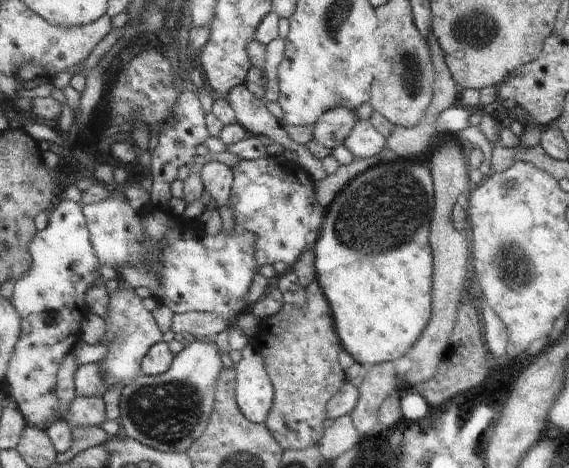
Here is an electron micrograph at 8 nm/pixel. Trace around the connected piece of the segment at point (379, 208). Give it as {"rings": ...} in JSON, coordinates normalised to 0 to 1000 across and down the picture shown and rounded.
{"rings":[[[708,340],[708,344],[696,344],[685,348],[671,348],[663,357],[652,359],[645,370],[636,370],[627,382],[622,382],[610,400],[601,404],[601,410],[594,417],[594,423],[583,434],[575,447],[575,455],[569,464],[569,481],[561,483],[564,491],[562,506],[557,515],[550,515],[550,526],[555,541],[555,560],[554,560],[554,575],[557,585],[557,598],[561,600],[561,609],[568,615],[571,630],[575,632],[575,643],[582,650],[582,665],[583,675],[589,677],[589,703],[591,709],[596,712],[598,731],[603,735],[605,748],[629,776],[634,778],[638,784],[654,784],[661,782],[663,778],[671,778],[677,774],[689,774],[696,771],[696,767],[703,767],[703,763],[714,763],[714,759],[724,748],[724,741],[729,741],[729,735],[738,726],[738,720],[745,714],[752,690],[757,686],[759,679],[759,665],[761,665],[761,641],[756,630],[759,630],[761,622],[761,590],[764,588],[764,562],[761,553],[761,538],[756,532],[756,485],[759,485],[759,472],[763,457],[763,442],[766,440],[766,425],[763,425],[763,391],[759,391],[759,370],[756,370],[756,361],[745,353],[745,346],[752,346],[750,342],[745,344],[726,344],[726,340]]]}

